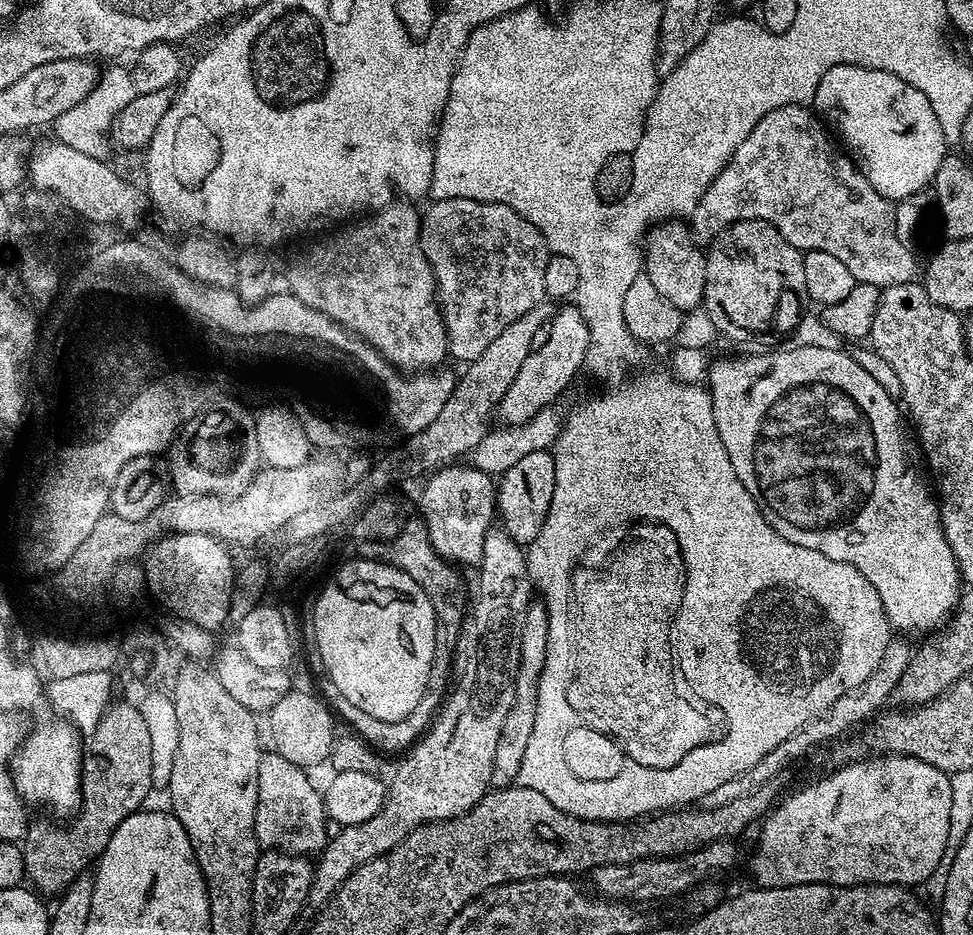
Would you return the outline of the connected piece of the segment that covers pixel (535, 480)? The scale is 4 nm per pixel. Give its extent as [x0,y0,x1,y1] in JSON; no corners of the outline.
[496,450,555,546]

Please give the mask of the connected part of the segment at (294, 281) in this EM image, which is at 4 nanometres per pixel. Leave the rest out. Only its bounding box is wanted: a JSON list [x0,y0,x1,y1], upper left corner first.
[288,202,450,374]

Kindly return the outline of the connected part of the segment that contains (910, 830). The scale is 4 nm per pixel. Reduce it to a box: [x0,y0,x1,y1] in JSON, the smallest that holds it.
[752,754,950,888]

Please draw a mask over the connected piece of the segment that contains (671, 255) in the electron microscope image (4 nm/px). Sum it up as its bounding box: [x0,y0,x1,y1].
[642,218,706,314]

